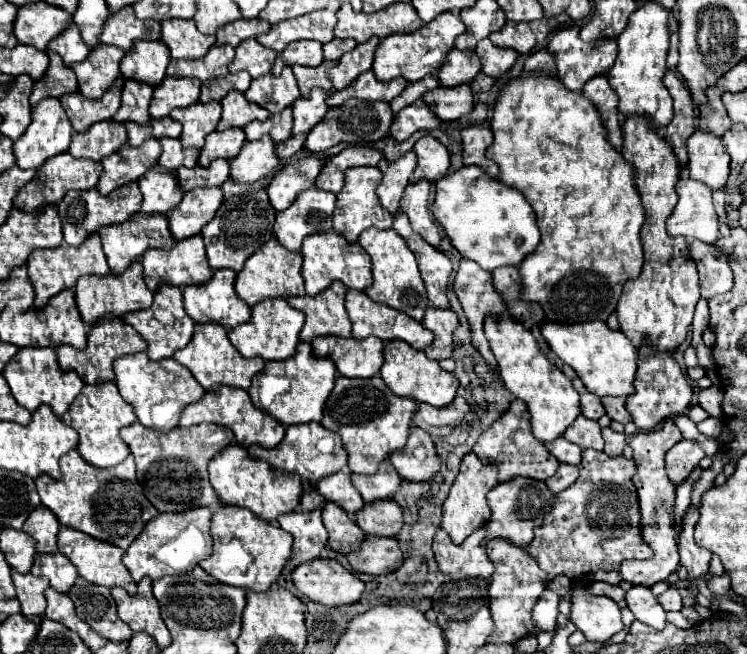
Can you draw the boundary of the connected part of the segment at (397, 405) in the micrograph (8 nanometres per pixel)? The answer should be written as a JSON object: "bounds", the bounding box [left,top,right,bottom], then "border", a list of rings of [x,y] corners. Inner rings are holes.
{"bounds":[322,375,414,475],"border":[[[340,375],[336,379],[334,391],[330,393],[330,399],[326,399],[322,425],[342,437],[350,471],[372,475],[392,451],[398,451],[406,445],[414,409],[414,399],[402,399],[394,395],[386,383],[382,383],[380,375],[370,379],[346,379]]]}

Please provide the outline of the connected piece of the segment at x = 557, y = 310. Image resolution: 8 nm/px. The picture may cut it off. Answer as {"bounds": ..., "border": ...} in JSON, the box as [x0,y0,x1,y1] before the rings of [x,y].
{"bounds":[486,77,644,323],"border":[[[520,77],[512,83],[508,83],[496,103],[494,109],[494,117],[492,117],[492,133],[494,133],[494,143],[488,147],[486,157],[496,161],[496,165],[500,167],[500,177],[498,181],[502,181],[508,187],[518,189],[522,195],[526,195],[528,203],[532,205],[534,213],[536,213],[536,223],[538,229],[542,233],[542,239],[536,247],[536,251],[532,255],[528,255],[522,265],[518,267],[520,277],[522,277],[522,289],[520,289],[520,297],[522,301],[534,301],[540,303],[544,309],[544,317],[550,323],[582,323],[582,321],[590,321],[590,319],[600,319],[606,321],[610,313],[614,313],[616,303],[622,295],[622,285],[628,279],[636,279],[640,275],[642,269],[642,241],[640,241],[640,227],[644,223],[644,207],[640,203],[640,195],[634,187],[634,167],[630,167],[628,161],[622,159],[622,155],[612,149],[606,141],[606,133],[604,133],[604,125],[600,121],[600,115],[596,111],[596,107],[582,95],[576,91],[568,91],[562,81],[558,77]]]}

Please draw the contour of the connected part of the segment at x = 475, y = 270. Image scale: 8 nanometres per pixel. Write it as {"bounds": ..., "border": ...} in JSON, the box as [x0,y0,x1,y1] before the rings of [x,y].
{"bounds":[454,259,506,369],"border":[[[462,259],[460,261],[460,267],[458,267],[458,273],[456,273],[456,279],[454,279],[454,293],[466,313],[466,319],[468,319],[468,325],[470,325],[470,331],[472,331],[472,345],[484,355],[486,363],[496,369],[496,359],[488,347],[488,339],[484,337],[484,319],[488,315],[492,317],[500,317],[506,313],[506,305],[502,301],[502,297],[498,295],[498,291],[494,291],[494,285],[492,285],[492,279],[490,279],[490,273],[484,271],[482,267],[478,267],[478,263],[474,261],[468,261],[468,259]]]}

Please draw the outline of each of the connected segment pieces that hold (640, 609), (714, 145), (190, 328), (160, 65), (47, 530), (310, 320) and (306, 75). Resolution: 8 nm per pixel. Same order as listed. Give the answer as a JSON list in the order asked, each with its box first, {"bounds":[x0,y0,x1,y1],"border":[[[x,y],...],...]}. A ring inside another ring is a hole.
[{"bounds":[626,585,666,629],"border":[[[634,585],[626,593],[626,603],[640,623],[652,629],[662,629],[666,625],[666,611],[660,607],[660,603],[656,601],[656,597],[648,587]]]},{"bounds":[688,129,730,191],"border":[[[696,129],[688,139],[688,175],[702,181],[710,191],[720,191],[726,187],[730,175],[730,157],[724,151],[722,139],[706,131]]]},{"bounds":[122,287,194,361],"border":[[[158,287],[158,291],[154,293],[154,301],[152,307],[144,309],[144,311],[132,311],[130,315],[122,317],[124,323],[132,325],[134,331],[138,331],[138,335],[148,343],[148,357],[152,361],[160,361],[166,357],[172,357],[174,351],[182,349],[188,345],[188,341],[192,339],[194,333],[194,321],[188,317],[188,313],[184,311],[184,301],[182,301],[182,291],[180,287]]]},{"bounds":[120,41,170,87],"border":[[[138,41],[122,57],[120,73],[126,79],[136,79],[154,87],[164,79],[168,63],[170,51],[166,51],[162,41]]]},{"bounds":[24,505,60,553],"border":[[[44,505],[36,507],[26,523],[24,531],[36,539],[36,551],[40,553],[54,553],[56,551],[56,535],[60,531],[58,517]]]},{"bounds":[286,283,352,341],"border":[[[332,283],[326,291],[314,297],[290,297],[286,299],[294,309],[306,315],[304,327],[300,331],[302,341],[312,341],[320,335],[340,335],[350,337],[352,323],[344,309],[346,287],[342,283]]]},{"bounds":[292,61,336,97],"border":[[[324,61],[324,63],[318,65],[318,67],[302,67],[302,65],[292,67],[302,97],[306,97],[306,95],[310,93],[310,89],[314,89],[314,87],[322,87],[322,89],[326,89],[326,91],[332,89],[330,79],[326,77],[328,65],[336,65],[336,61]]]}]

